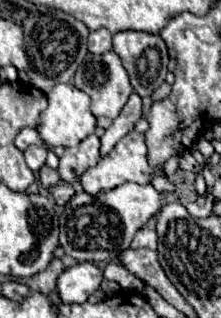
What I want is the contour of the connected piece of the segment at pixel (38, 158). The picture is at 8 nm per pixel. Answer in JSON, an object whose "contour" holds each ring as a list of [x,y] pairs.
{"contour":[[[29,147],[25,151],[25,161],[29,169],[35,173],[45,165],[45,159],[47,159],[47,147]]]}

